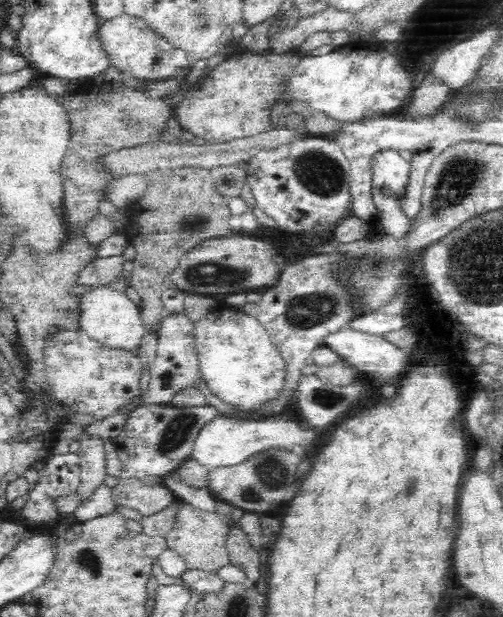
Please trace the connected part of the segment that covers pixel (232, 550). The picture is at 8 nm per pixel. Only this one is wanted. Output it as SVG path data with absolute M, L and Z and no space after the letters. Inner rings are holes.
M238 521L229 526L226 548L228 548L230 562L242 564L246 570L246 576L248 576L247 583L255 586L260 577L259 567L264 557L251 547L248 535Z

